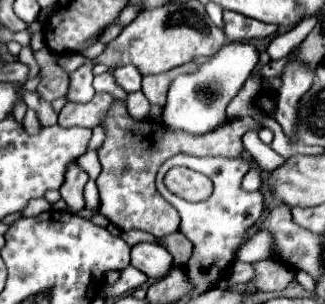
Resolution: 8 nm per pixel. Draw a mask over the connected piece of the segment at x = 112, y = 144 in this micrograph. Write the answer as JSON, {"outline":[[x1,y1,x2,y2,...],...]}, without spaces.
{"outline":[[122,100,112,102,100,126,106,132,106,138,98,148,98,158,104,168,96,178,100,190,100,212,122,232,134,228,134,230,150,232,158,238,174,234,180,224,178,212,174,212,174,208,166,204,166,200,162,200,160,192,154,186,158,168,168,158,182,152,193,156,222,156,222,158,242,156,244,146,240,138,248,130,262,130,262,124,256,118,244,116,244,118,230,118,228,122,220,124,214,132,202,136,190,136,188,132,164,128,162,124,150,122,148,118,136,122,136,118,132,118,126,112,126,104]]}

